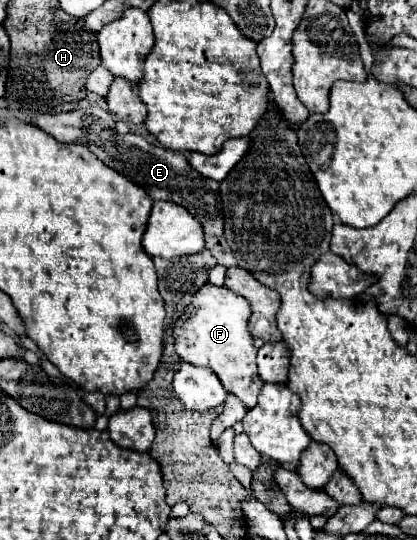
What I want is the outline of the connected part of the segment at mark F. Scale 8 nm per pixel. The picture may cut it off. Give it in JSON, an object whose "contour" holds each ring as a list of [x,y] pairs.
{"contour":[[[204,286],[194,294],[192,304],[186,308],[184,318],[180,318],[174,326],[174,348],[180,360],[192,366],[206,366],[214,370],[220,378],[222,386],[242,400],[242,404],[252,410],[258,404],[258,392],[264,382],[258,378],[256,370],[256,348],[252,344],[252,336],[248,330],[250,320],[250,304],[246,298],[234,294],[232,290],[218,286]]]}

